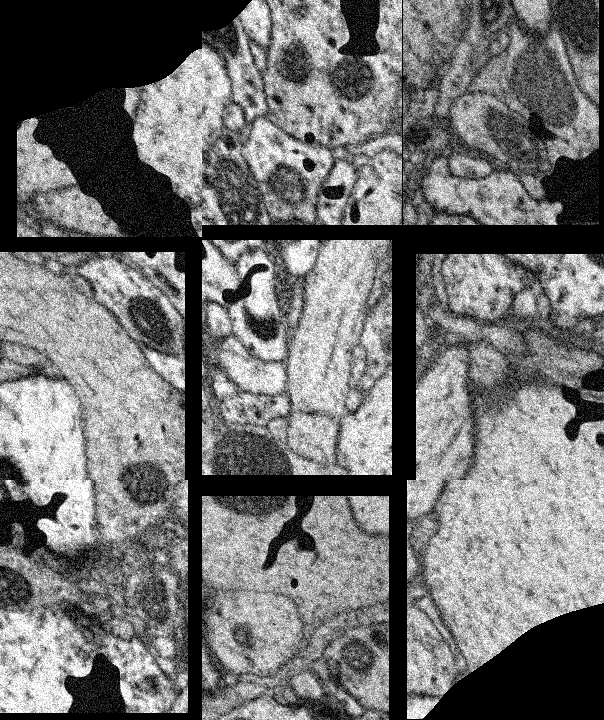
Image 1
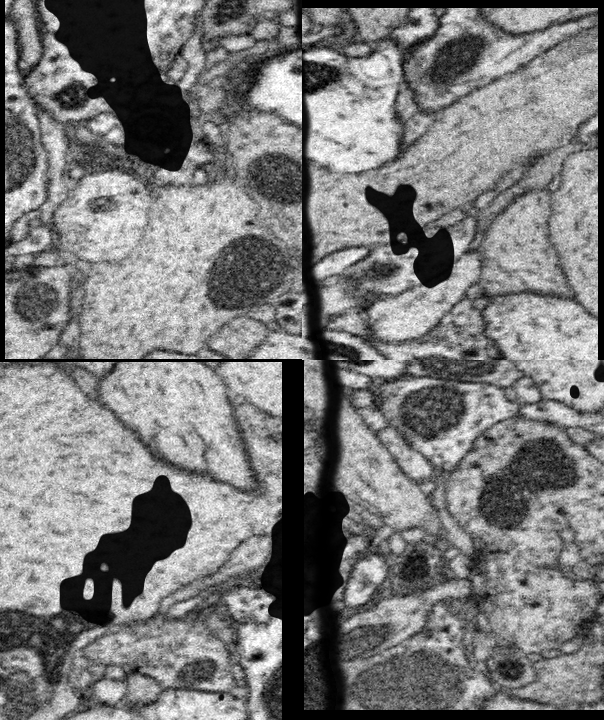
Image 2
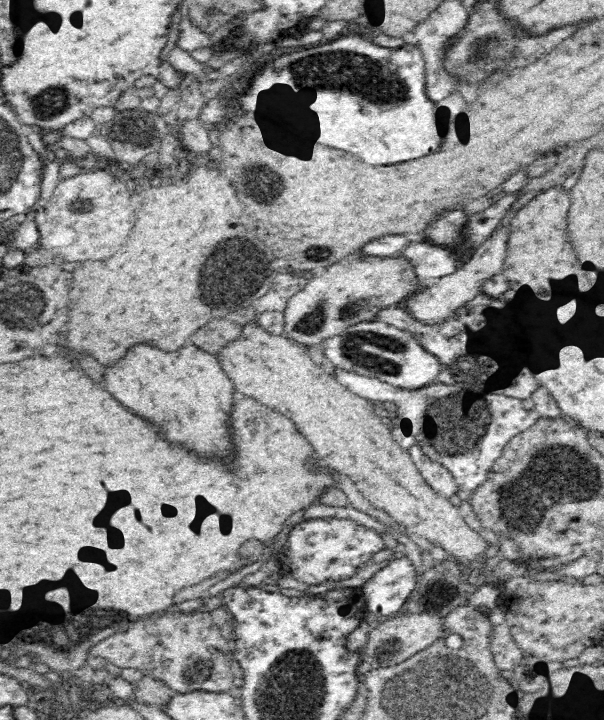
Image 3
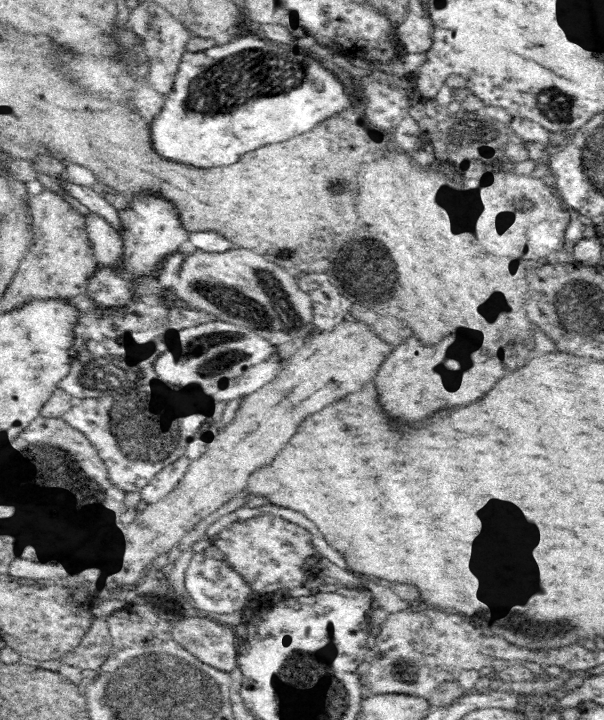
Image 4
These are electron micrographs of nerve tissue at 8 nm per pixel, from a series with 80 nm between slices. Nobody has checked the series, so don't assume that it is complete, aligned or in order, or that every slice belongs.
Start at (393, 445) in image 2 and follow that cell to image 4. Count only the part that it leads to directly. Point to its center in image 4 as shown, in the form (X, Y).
(165, 480)

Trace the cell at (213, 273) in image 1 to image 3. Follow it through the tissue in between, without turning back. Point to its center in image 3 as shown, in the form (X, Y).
(436, 302)

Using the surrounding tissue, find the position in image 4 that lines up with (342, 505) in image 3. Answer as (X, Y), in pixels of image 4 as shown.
(261, 505)

